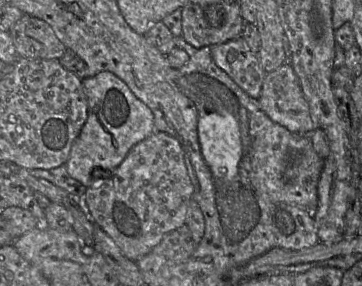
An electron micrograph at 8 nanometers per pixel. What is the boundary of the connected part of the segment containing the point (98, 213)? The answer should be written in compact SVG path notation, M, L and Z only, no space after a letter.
M155 131L135 145L109 179L87 188L84 209L95 225L110 236L123 255L137 261L150 253L163 237L186 223L188 208L193 200L194 186L188 173L185 151L175 137Z

